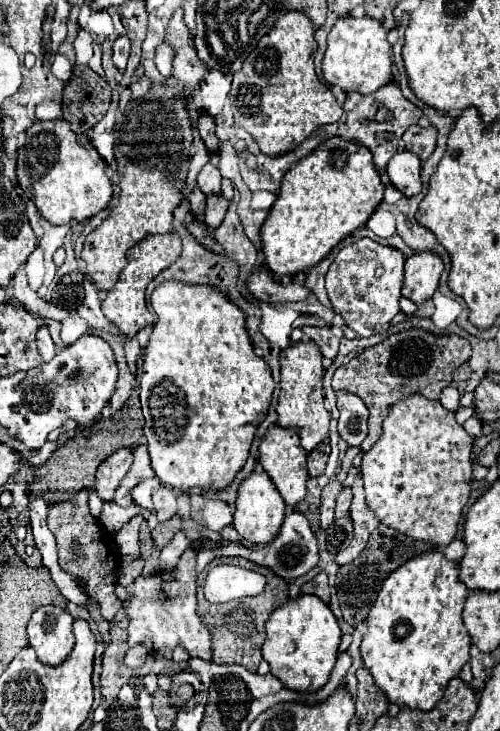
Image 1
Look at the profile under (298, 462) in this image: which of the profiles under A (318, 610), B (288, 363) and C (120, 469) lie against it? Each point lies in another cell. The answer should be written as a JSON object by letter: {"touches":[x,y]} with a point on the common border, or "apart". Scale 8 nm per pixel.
{"A":"apart","B":{"touches":[295,433]},"C":"apart"}

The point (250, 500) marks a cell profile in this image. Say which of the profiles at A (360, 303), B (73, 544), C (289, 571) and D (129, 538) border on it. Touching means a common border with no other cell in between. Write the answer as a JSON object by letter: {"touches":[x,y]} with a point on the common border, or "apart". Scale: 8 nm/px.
{"A":"apart","B":"apart","C":{"touches":[273,538]},"D":"apart"}

